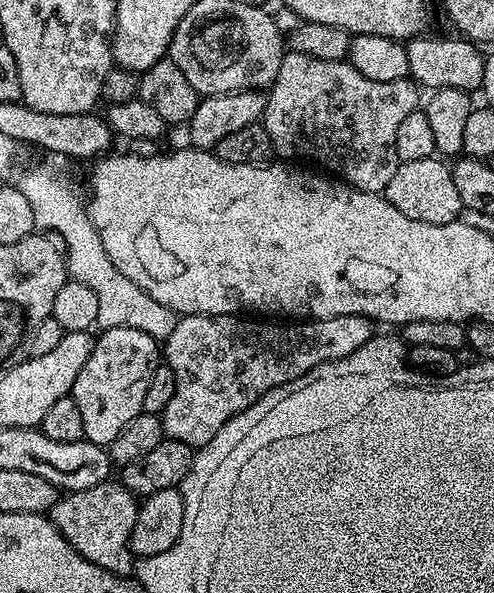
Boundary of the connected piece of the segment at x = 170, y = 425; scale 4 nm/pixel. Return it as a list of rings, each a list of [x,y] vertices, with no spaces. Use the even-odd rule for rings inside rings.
[[[191,313],[189,315],[179,316],[176,327],[172,327],[172,335],[168,335],[164,339],[164,361],[170,366],[172,375],[176,375],[176,395],[172,395],[172,399],[168,402],[168,407],[162,412],[162,432],[169,440],[179,441],[191,447],[201,447],[207,445],[212,439],[212,435],[216,435],[216,431],[220,431],[220,427],[224,427],[224,423],[228,423],[228,419],[232,419],[238,413],[244,410],[252,403],[256,403],[269,389],[275,389],[278,385],[288,383],[297,377],[305,377],[311,369],[317,365],[324,364],[325,361],[336,360],[338,357],[347,356],[355,351],[356,348],[366,343],[372,336],[372,322],[369,317],[353,317],[352,315],[344,315],[343,317],[320,317],[317,319],[298,319],[294,325],[269,325],[269,320],[258,319],[262,321],[249,321],[246,315],[216,315],[209,317],[206,313]]]

